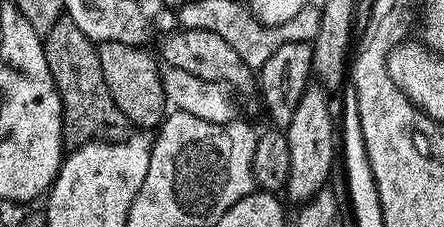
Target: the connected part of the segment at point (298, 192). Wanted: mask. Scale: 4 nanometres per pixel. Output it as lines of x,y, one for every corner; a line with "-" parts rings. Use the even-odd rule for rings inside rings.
309,85
294,109
294,118
286,128
290,141
290,177
286,188
289,204
303,205
313,199
317,193
325,190
331,180
334,160
338,155
338,127
334,122
334,107
328,104
329,92
319,85

